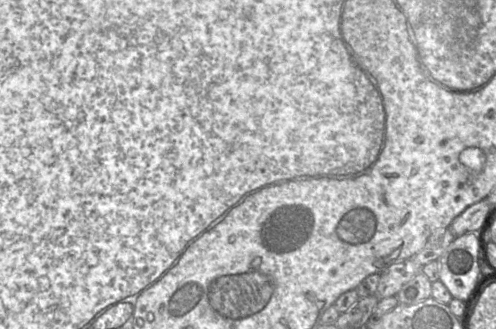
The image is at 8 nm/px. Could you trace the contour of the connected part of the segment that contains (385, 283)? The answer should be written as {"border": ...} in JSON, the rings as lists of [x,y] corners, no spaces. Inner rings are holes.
{"border":[[[414,257],[390,265],[380,273],[379,283],[374,294],[379,300],[395,296],[402,286],[422,271]]]}

